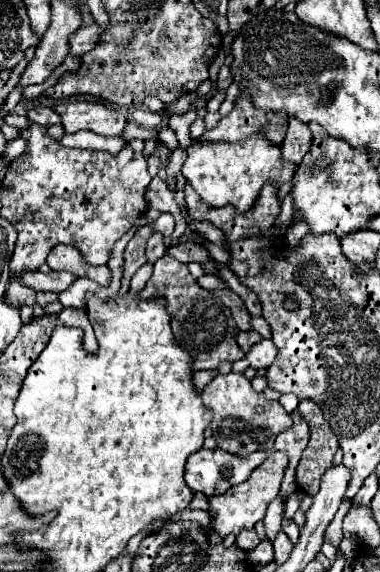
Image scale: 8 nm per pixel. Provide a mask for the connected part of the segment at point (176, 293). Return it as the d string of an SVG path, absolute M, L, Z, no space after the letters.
M165 255L165 257L161 257L153 265L153 275L147 281L147 285L141 289L139 297L141 299L155 299L157 295L159 297L163 295L163 299L165 299L165 307L167 307L167 311L171 315L171 327L173 327L175 341L177 341L179 347L183 347L191 355L191 369L193 371L197 371L197 369L217 369L223 361L233 363L233 361L245 357L245 353L239 349L239 345L235 341L239 329L237 329L237 325L235 325L235 321L231 317L231 311L211 291L199 287L199 283L191 277L191 273L189 273L189 269L187 269L185 263L181 263L181 261Z

